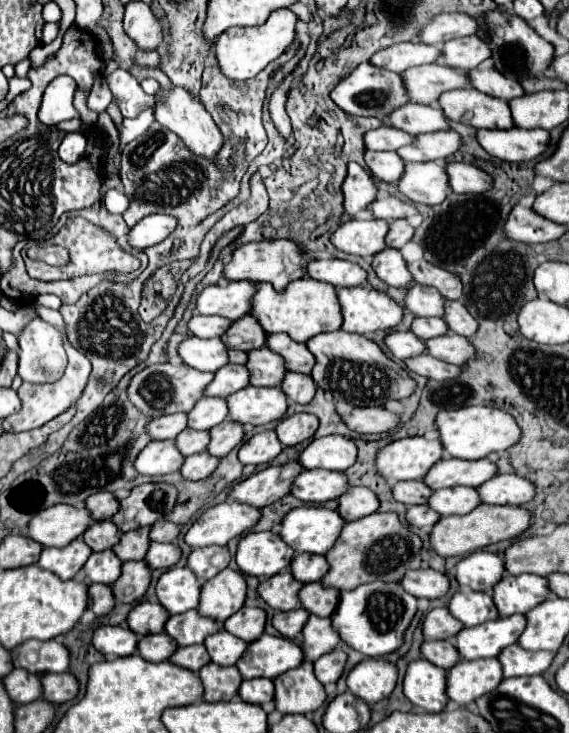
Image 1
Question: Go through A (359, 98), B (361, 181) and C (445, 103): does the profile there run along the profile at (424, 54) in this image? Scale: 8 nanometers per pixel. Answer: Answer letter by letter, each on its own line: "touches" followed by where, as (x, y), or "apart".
A: touches (383, 68)
B: apart
C: apart

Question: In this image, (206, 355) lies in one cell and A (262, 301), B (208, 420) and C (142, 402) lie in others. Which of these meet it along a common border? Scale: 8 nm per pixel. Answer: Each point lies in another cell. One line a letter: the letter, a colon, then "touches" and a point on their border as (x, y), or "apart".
A: apart
B: apart
C: touches (197, 369)

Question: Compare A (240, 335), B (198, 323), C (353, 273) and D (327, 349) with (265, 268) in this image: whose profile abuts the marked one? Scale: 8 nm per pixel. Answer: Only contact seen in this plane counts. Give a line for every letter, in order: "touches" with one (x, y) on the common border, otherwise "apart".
A: apart
B: apart
C: touches (305, 267)
D: apart

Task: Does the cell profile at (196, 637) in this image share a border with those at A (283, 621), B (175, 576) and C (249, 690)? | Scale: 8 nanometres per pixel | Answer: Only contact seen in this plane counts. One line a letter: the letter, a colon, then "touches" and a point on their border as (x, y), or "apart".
A: apart
B: touches (183, 612)
C: apart

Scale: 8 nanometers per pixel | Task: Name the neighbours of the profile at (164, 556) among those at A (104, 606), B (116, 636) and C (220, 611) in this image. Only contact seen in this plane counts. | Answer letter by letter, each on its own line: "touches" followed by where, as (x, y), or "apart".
A: apart
B: apart
C: apart

